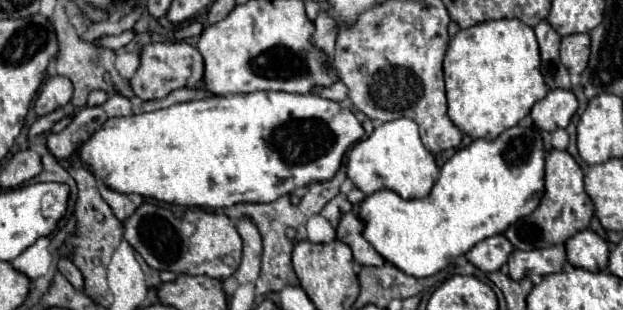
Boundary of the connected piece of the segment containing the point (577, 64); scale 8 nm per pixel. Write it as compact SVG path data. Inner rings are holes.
M566 35L560 45L560 59L564 67L572 75L580 75L586 65L588 65L588 55L590 55L590 35Z

